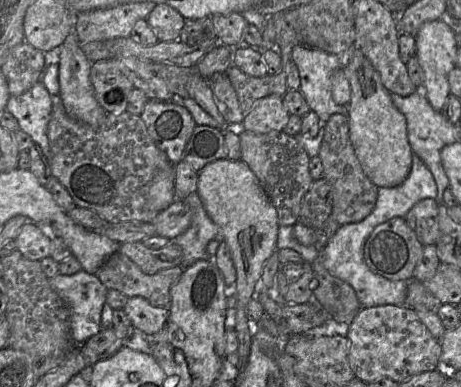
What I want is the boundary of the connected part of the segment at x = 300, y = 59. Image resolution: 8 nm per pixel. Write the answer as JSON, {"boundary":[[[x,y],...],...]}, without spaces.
{"boundary":[[[296,45],[291,50],[291,61],[295,63],[300,77],[299,91],[304,96],[310,110],[325,123],[333,114],[342,114],[349,119],[349,103],[348,106],[338,105],[332,98],[332,75],[336,70],[347,66],[348,60],[349,53],[336,56],[305,45]]]}

